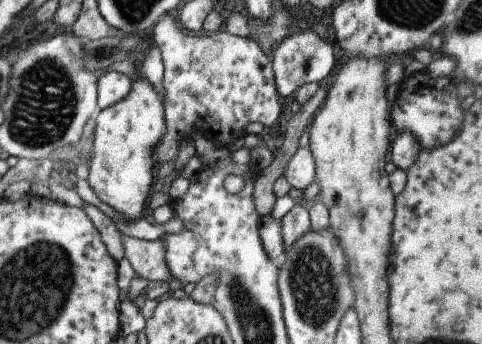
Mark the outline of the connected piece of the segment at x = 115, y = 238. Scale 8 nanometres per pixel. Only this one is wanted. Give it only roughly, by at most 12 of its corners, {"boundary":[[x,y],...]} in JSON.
{"boundary":[[82,202],[82,211],[116,261],[123,257],[123,235],[100,209]]}

